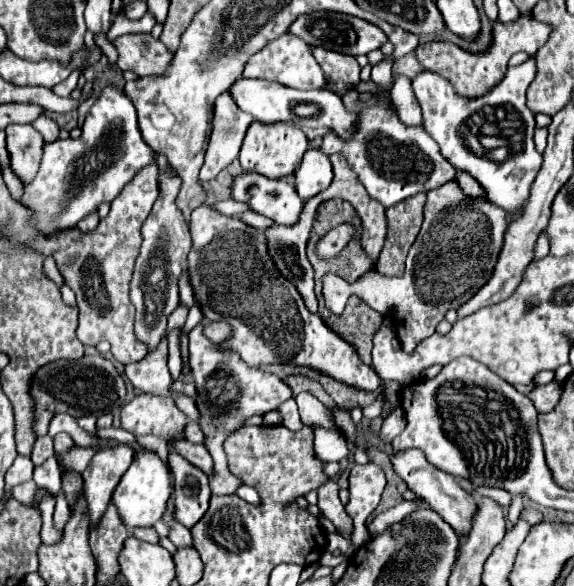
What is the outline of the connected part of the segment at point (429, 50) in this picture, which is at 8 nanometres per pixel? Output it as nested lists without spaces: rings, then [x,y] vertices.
[[[520,16],[516,22],[510,22],[510,24],[494,22],[494,40],[484,54],[470,54],[450,42],[430,42],[430,44],[418,46],[416,56],[424,68],[432,72],[440,72],[440,76],[452,80],[452,84],[462,96],[484,96],[484,92],[488,92],[488,88],[492,88],[492,84],[498,84],[500,76],[504,76],[510,56],[522,50],[534,56],[538,48],[546,44],[548,32],[552,32],[548,30],[548,24],[540,24],[532,16]]]

